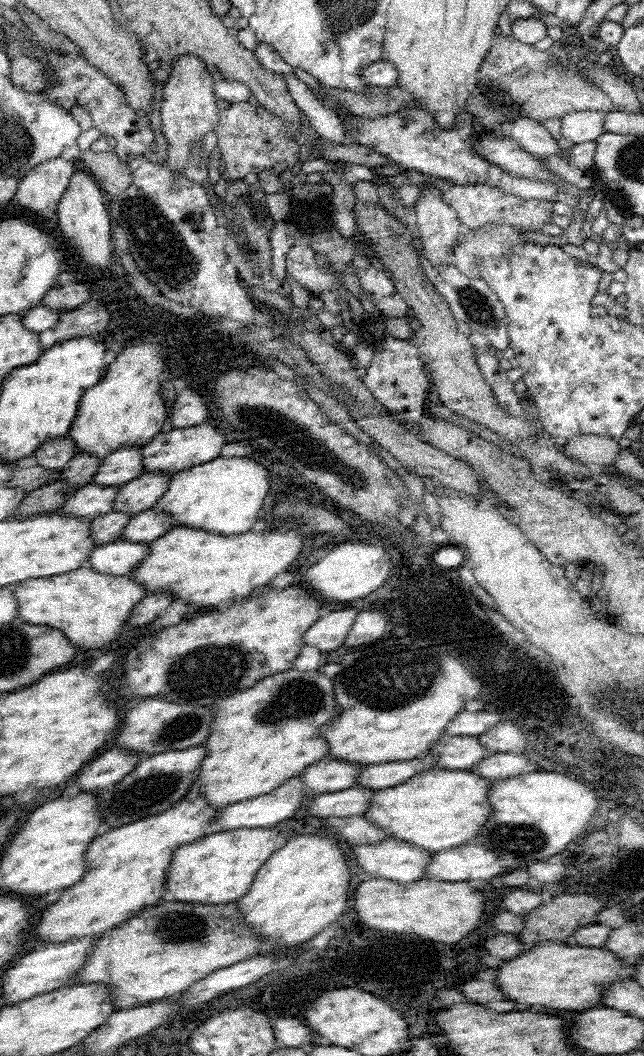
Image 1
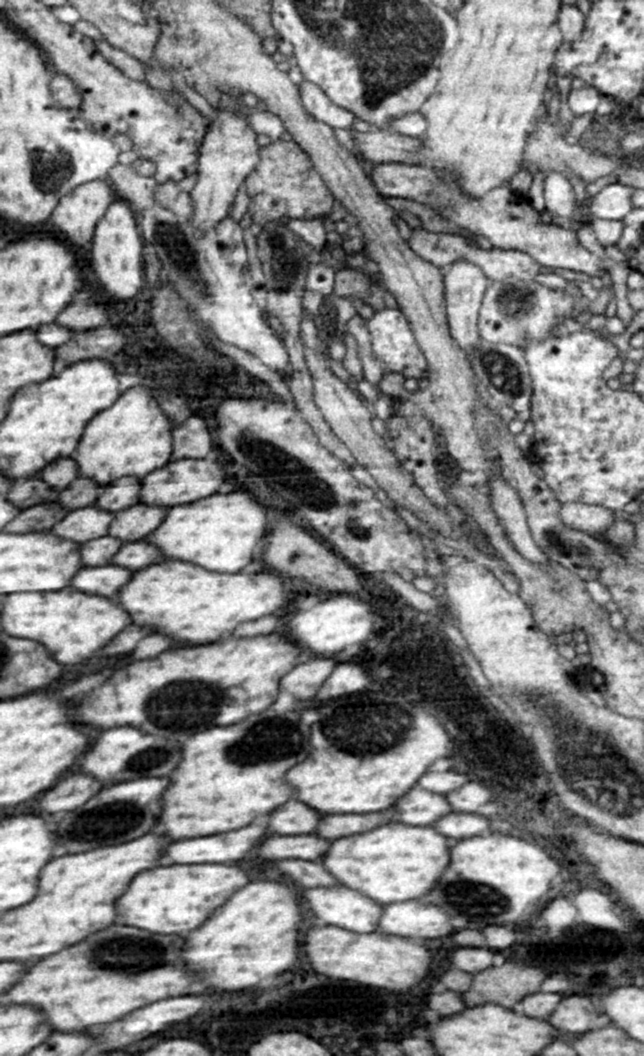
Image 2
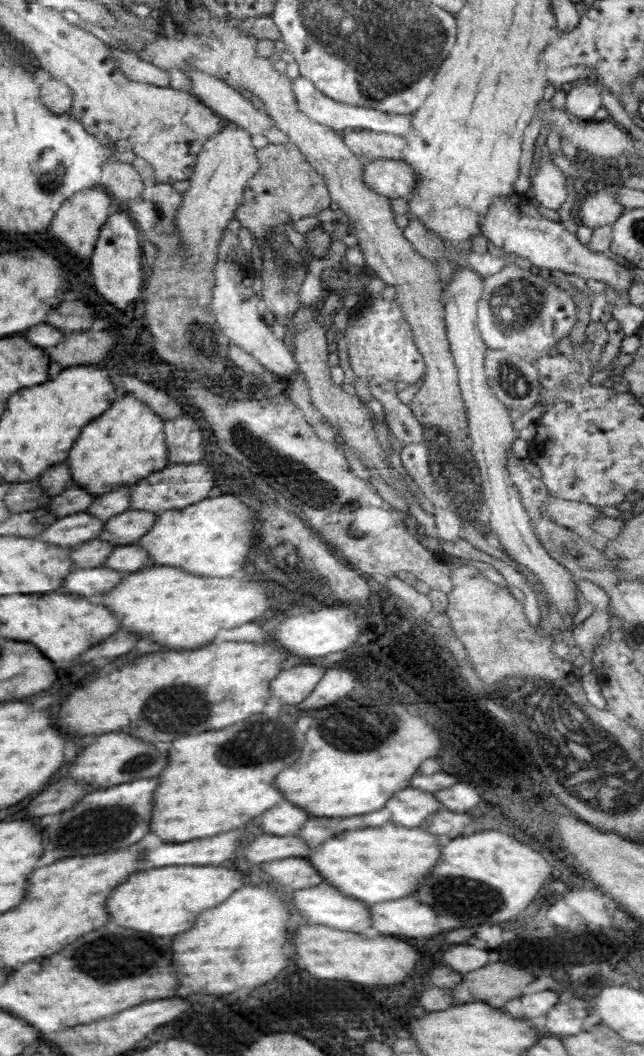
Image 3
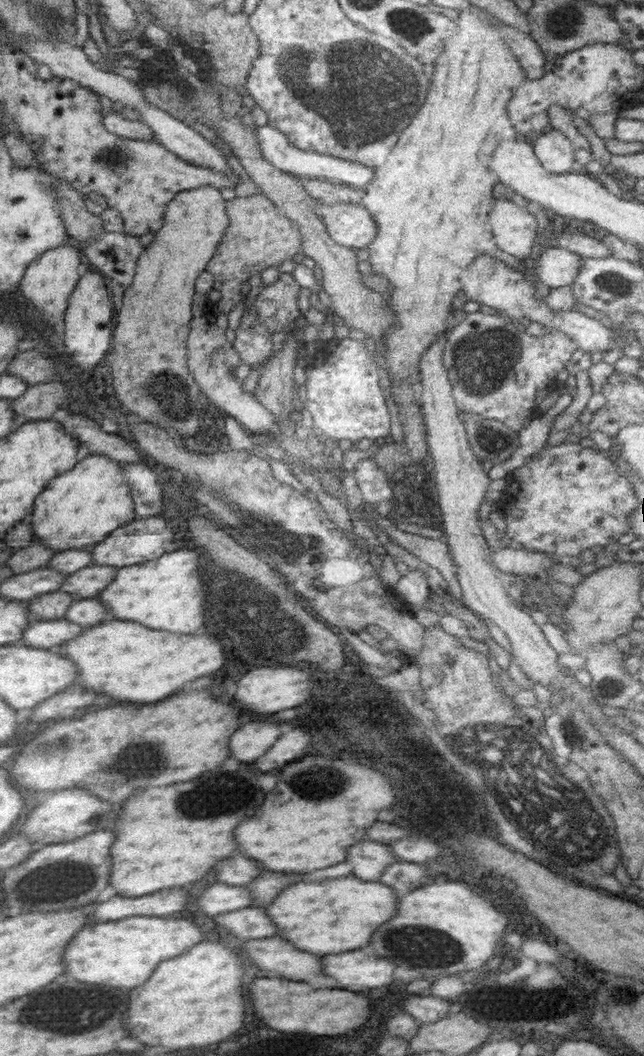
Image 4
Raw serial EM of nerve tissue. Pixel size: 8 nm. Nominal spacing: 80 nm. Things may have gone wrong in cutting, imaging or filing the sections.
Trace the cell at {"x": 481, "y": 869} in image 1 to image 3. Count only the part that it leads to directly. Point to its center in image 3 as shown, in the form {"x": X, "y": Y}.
{"x": 395, "y": 918}

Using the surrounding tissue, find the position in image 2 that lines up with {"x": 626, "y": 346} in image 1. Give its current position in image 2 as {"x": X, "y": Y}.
{"x": 642, "y": 422}

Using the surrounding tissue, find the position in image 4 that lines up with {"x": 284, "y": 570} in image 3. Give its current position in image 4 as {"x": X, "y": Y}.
{"x": 253, "y": 621}

